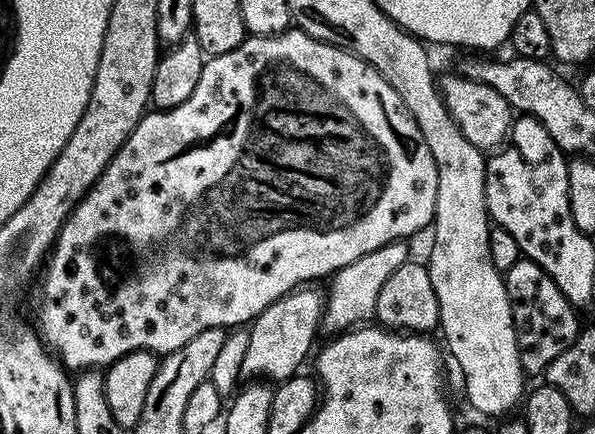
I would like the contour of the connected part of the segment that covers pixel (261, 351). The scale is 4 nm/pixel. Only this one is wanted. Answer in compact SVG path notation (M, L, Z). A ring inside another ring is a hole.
M305 285L283 295L274 305L262 309L257 319L247 328L248 344L246 357L242 357L241 376L248 381L271 381L279 385L301 370L304 358L314 351L312 342L316 339L316 330L322 327L325 296L315 291L315 286Z

